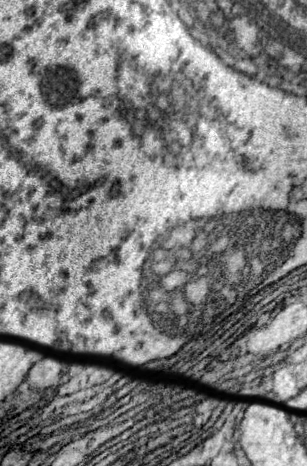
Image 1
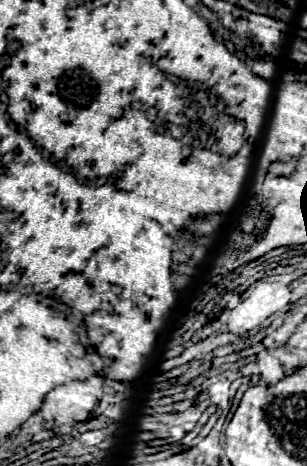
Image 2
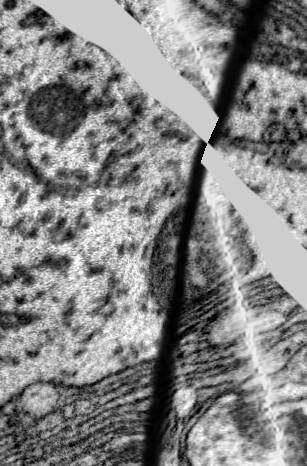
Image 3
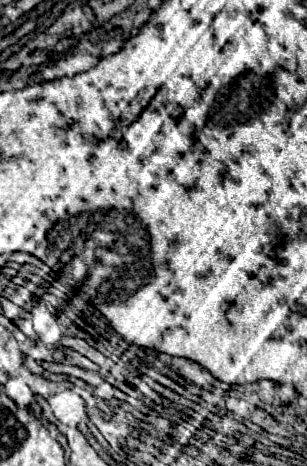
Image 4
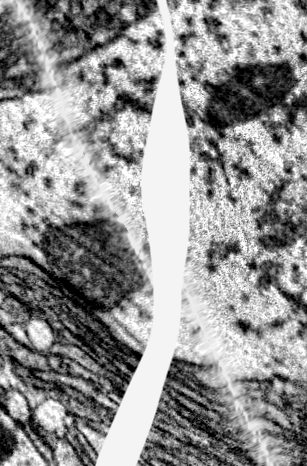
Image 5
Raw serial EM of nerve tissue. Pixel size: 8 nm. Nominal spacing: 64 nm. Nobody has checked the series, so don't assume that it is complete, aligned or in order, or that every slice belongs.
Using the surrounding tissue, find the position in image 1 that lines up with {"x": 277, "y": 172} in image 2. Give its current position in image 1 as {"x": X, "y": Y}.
{"x": 294, "y": 188}

